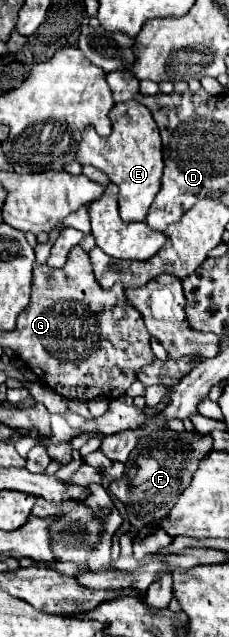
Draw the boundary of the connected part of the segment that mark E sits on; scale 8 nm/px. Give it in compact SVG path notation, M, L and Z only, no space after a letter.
M136 100L114 104L110 110L110 122L112 134L106 138L98 136L94 128L84 130L76 160L82 166L90 164L102 170L120 188L120 216L124 222L144 222L148 208L160 190L160 176L164 166L158 126L150 110Z

